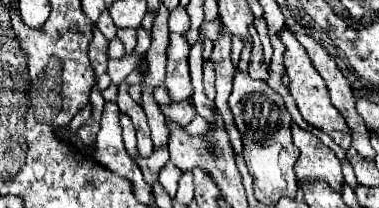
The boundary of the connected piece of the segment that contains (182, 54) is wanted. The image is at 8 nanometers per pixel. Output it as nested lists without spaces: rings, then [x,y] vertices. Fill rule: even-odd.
[[[171,33],[171,43],[167,49],[167,77],[165,87],[173,101],[185,101],[193,93],[191,75],[189,75],[189,51],[191,45],[187,43],[185,35]]]

